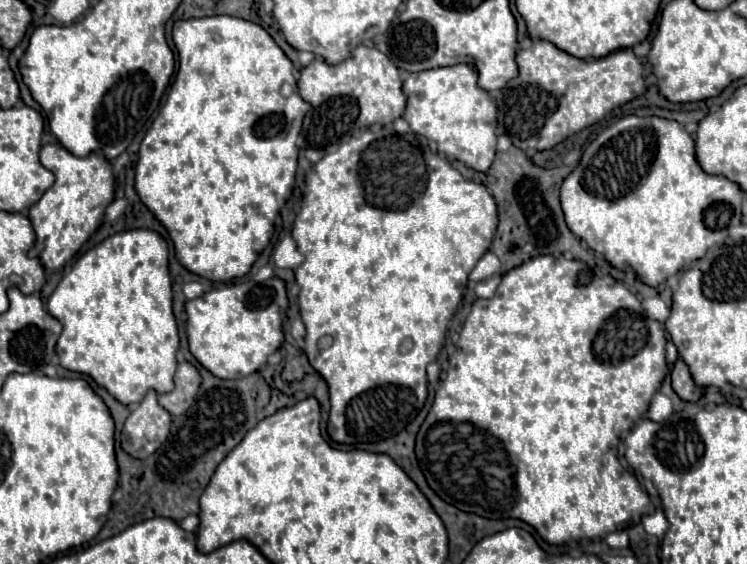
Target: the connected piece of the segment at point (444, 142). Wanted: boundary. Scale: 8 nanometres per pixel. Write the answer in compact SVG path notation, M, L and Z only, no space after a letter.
M472 64L408 74L404 80L404 94L408 96L404 120L416 134L434 140L446 156L464 162L472 170L486 172L496 154L496 104L476 82L478 74Z

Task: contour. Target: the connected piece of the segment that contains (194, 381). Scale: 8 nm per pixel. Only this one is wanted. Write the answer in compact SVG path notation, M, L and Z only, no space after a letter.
M180 362L178 370L174 374L174 390L168 394L160 394L158 402L174 416L184 414L188 410L188 406L194 402L200 382L202 382L202 378L200 378L200 372L196 370L196 366L192 366L190 362Z

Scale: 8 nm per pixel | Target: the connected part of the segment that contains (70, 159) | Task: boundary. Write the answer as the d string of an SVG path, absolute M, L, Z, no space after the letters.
M46 144L40 150L40 162L56 176L56 182L28 210L28 218L36 232L32 256L38 256L46 270L58 270L74 258L90 234L100 226L108 202L114 200L114 172L112 162L104 158L102 150L78 158L60 144Z

